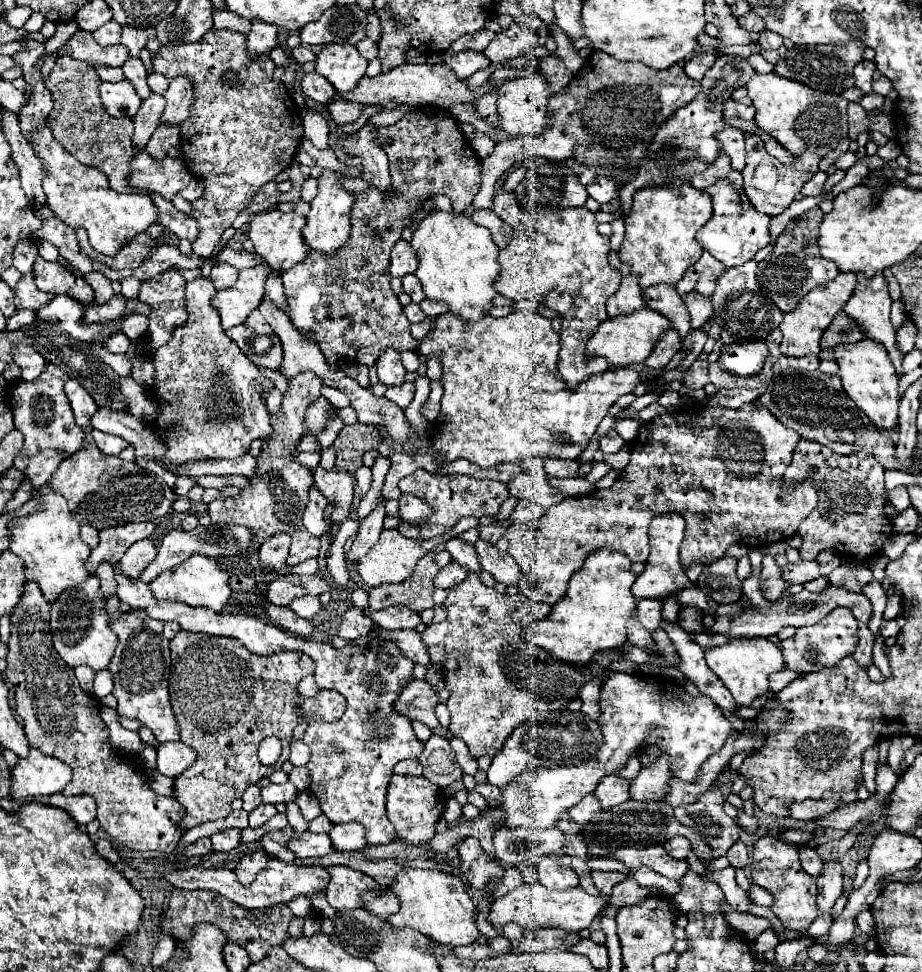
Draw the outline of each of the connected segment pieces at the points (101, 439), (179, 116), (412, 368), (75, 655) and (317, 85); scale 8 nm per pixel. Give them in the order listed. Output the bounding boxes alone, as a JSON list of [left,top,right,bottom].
[[91,429,127,455],[161,79,191,125],[401,351,420,372],[51,575,117,671],[301,73,335,105]]

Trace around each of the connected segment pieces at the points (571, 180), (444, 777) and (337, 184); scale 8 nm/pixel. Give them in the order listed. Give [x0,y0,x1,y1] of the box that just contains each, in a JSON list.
[[517,163,587,213],[419,735,463,789],[303,169,353,253]]

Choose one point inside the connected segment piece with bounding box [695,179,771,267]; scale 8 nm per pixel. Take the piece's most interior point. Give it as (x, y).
(733, 236)

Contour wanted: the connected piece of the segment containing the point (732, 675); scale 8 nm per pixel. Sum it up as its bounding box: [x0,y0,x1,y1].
[705,637,783,707]

